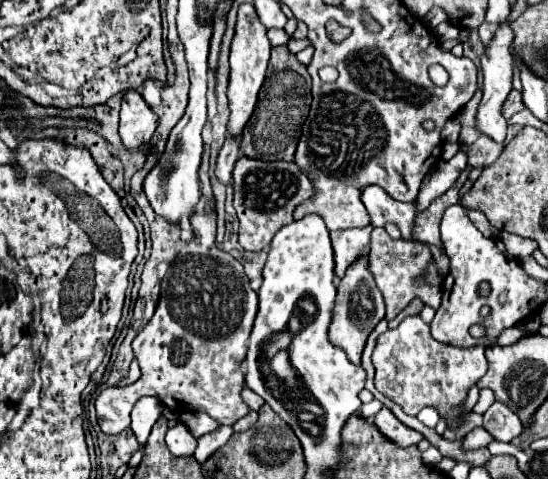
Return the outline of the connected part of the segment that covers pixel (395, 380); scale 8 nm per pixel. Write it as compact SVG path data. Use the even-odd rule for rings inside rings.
M419 314L407 316L397 328L387 330L377 338L377 346L373 350L375 386L387 398L401 404L407 414L415 416L421 408L433 406L441 416L447 416L453 412L455 404L459 406L465 400L469 388L473 388L485 374L485 350L485 346L455 348L439 344L433 340L429 324L425 324Z

